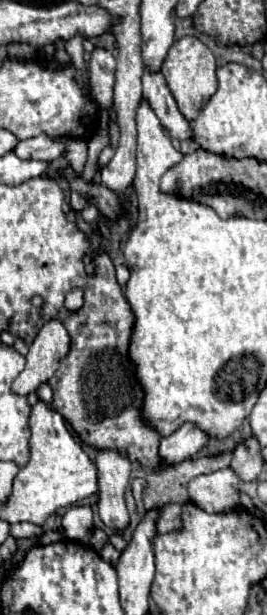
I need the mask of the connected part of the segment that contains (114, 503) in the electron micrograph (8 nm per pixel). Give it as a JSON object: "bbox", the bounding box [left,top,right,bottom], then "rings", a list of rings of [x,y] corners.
{"bbox":[95,449,131,533],"rings":[[[97,449],[95,467],[99,475],[99,517],[107,527],[121,533],[129,525],[129,513],[125,509],[125,489],[129,485],[131,461],[113,449]]]}

